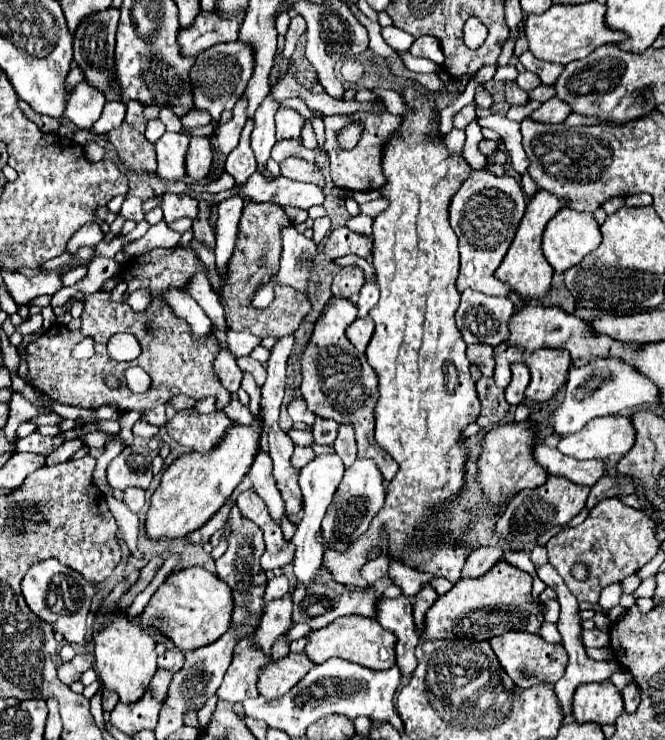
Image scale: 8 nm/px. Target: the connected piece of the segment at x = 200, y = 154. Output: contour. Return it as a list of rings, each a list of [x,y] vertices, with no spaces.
[[[191,137],[191,145],[185,159],[185,169],[191,179],[205,179],[213,159],[213,149],[205,137]]]

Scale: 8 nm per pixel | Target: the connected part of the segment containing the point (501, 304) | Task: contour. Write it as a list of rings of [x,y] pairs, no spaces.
[[[465,289],[455,319],[467,345],[487,343],[495,347],[507,339],[507,321],[513,313],[515,305],[507,297],[489,297]]]

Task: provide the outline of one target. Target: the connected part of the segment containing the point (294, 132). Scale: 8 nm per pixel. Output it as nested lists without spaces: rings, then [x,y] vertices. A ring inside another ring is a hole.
[[[281,107],[275,115],[275,123],[277,123],[277,141],[279,139],[301,139],[305,117],[299,115],[295,109]]]

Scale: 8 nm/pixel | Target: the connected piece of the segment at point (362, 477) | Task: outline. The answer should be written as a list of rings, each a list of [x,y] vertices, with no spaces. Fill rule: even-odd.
[[[355,459],[355,463],[345,469],[337,495],[333,497],[333,503],[329,505],[329,511],[321,523],[325,541],[339,543],[339,541],[355,541],[357,537],[361,537],[369,529],[373,517],[385,505],[385,491],[387,489],[377,463],[373,459]]]

